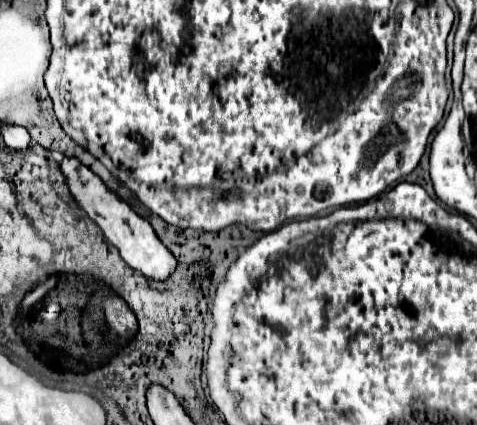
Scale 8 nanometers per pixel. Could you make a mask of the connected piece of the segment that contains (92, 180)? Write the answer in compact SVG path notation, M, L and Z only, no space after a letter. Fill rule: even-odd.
M62 156L58 160L58 166L62 168L62 174L68 178L68 186L70 186L74 202L100 226L104 236L118 248L122 260L130 268L140 270L142 274L156 278L156 280L164 280L166 276L170 276L174 272L176 258L160 242L160 238L156 236L156 232L148 220L144 220L140 214L136 214L128 206L128 202L124 202L118 194L112 194L112 190L108 190L104 186L104 182L96 174L92 174L92 170L88 170L82 162L78 162L78 158ZM82 180L84 180L84 186L82 186Z

